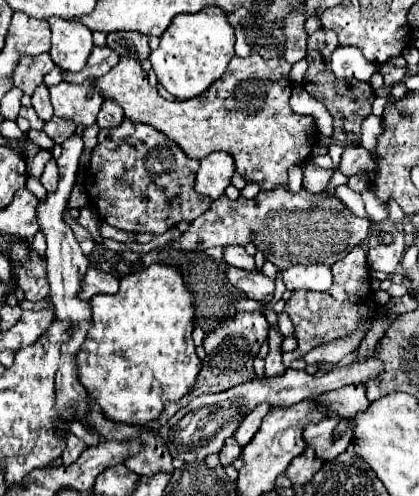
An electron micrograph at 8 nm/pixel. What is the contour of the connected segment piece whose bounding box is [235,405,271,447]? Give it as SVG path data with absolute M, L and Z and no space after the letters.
M257 405L257 407L243 419L243 423L239 425L239 429L235 431L235 439L237 439L237 443L239 443L241 447L245 447L245 445L253 439L253 435L257 433L257 429L259 429L259 425L261 425L261 421L263 421L263 417L267 415L269 409L271 409L269 405Z

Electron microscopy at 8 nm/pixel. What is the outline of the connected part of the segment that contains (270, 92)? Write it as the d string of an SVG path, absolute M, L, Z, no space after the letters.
M257 53L249 57L233 57L223 77L207 89L207 93L199 95L197 99L187 101L167 101L163 99L157 89L149 83L147 73L143 71L141 63L137 59L121 57L121 61L111 67L109 73L99 77L95 81L95 89L103 93L105 99L115 99L125 115L135 123L147 123L161 133L165 133L169 139L173 139L189 157L203 159L209 153L215 151L227 151L235 157L237 173L241 173L249 183L259 183L261 189L273 189L275 185L287 183L287 169L295 163L305 163L315 141L317 141L317 127L315 119L311 115L299 115L293 113L289 107L291 97L291 79L289 79L291 65L283 57L275 59L263 59Z

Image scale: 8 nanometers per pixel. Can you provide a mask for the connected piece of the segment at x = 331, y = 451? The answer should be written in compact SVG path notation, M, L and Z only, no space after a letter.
M325 417L319 423L307 425L303 431L307 445L313 447L317 457L323 461L335 459L351 443L351 431L335 437L335 425L339 425L339 421L341 421L341 417Z

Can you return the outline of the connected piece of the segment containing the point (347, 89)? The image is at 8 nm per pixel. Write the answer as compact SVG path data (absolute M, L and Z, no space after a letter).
M319 29L309 37L307 43L307 63L309 69L303 77L303 87L309 95L313 95L317 101L321 101L327 111L333 115L335 123L335 133L333 139L343 141L347 145L357 145L361 141L361 121L371 115L371 105L373 105L373 89L369 83L357 81L357 79L337 79L331 71L331 53L339 45L337 35L331 29Z

